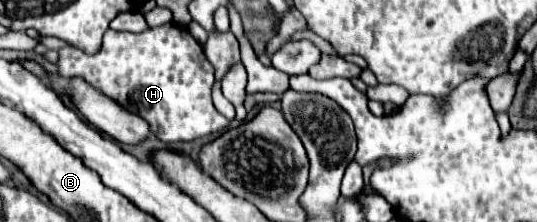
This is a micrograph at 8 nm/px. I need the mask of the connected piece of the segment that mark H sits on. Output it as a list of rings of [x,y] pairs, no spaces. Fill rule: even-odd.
[[[176,22],[148,28],[140,34],[108,30],[96,56],[64,46],[58,50],[56,66],[58,76],[82,78],[122,108],[128,108],[128,112],[142,116],[162,142],[192,142],[222,134],[230,126],[230,120],[214,108],[210,98],[214,66],[192,34]]]

